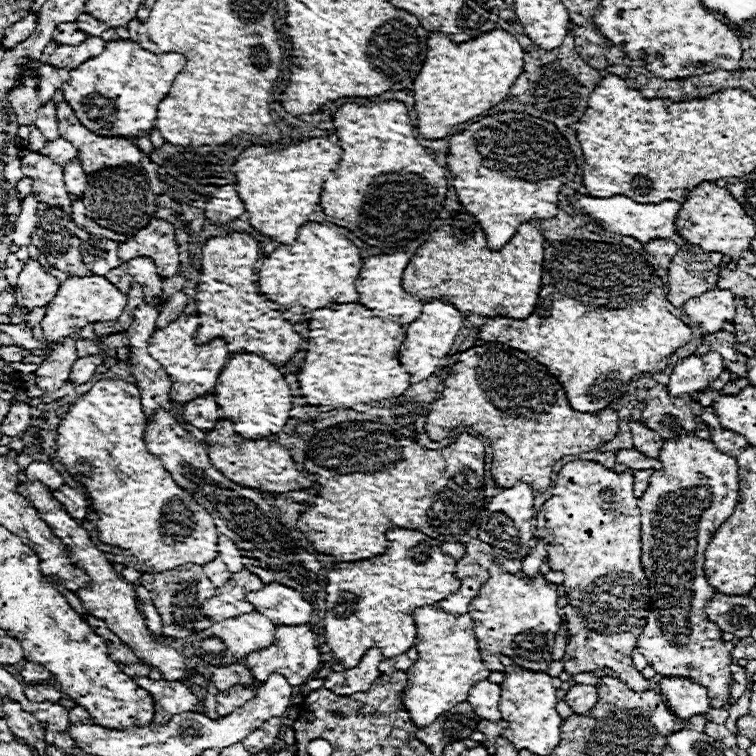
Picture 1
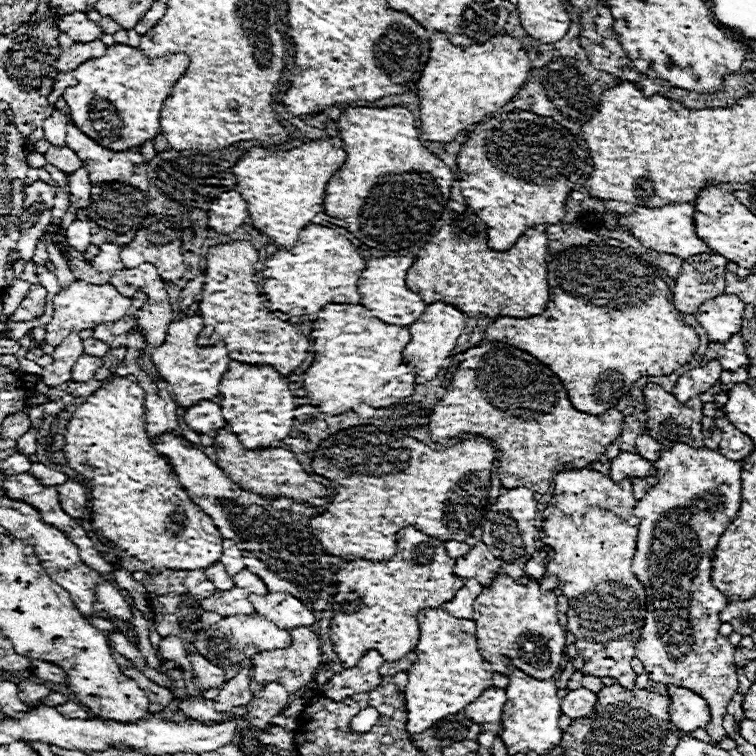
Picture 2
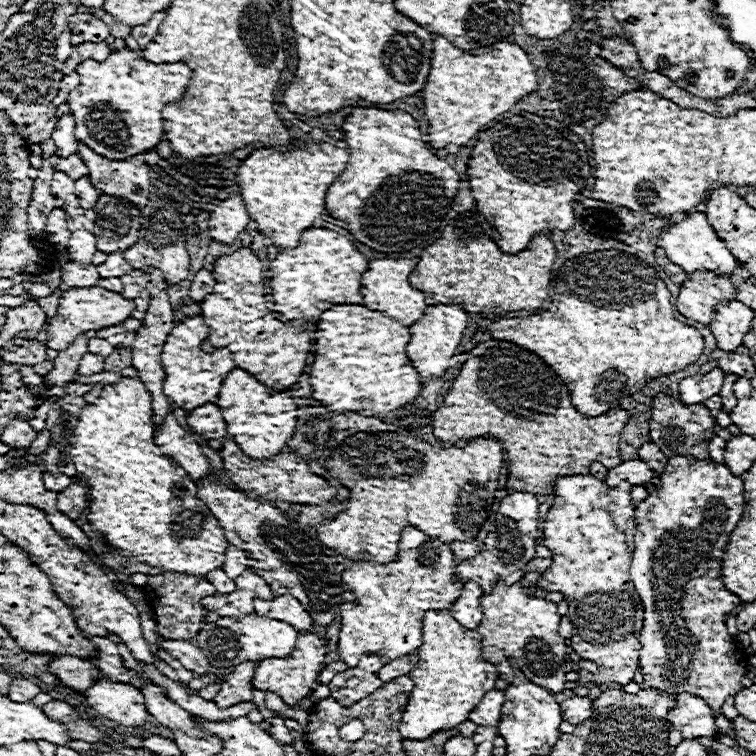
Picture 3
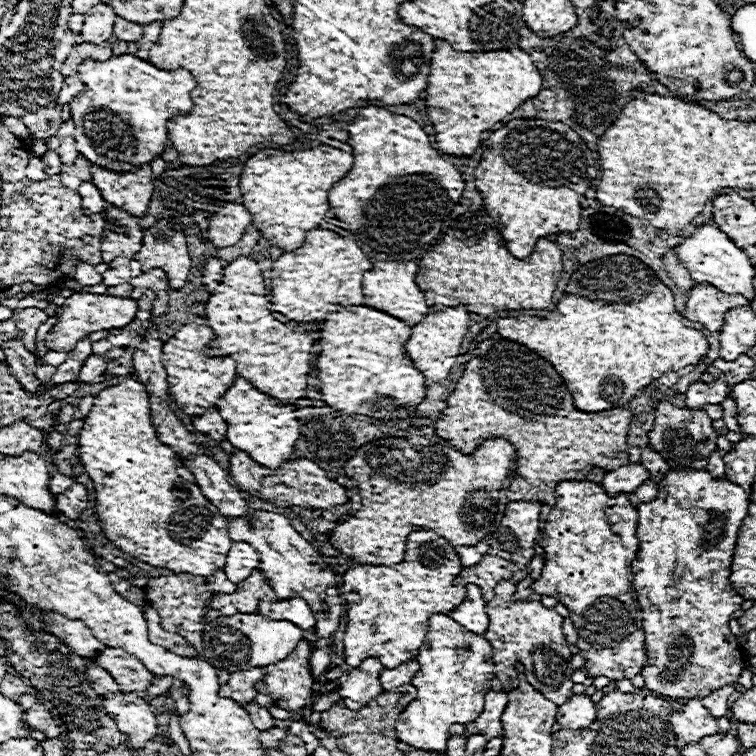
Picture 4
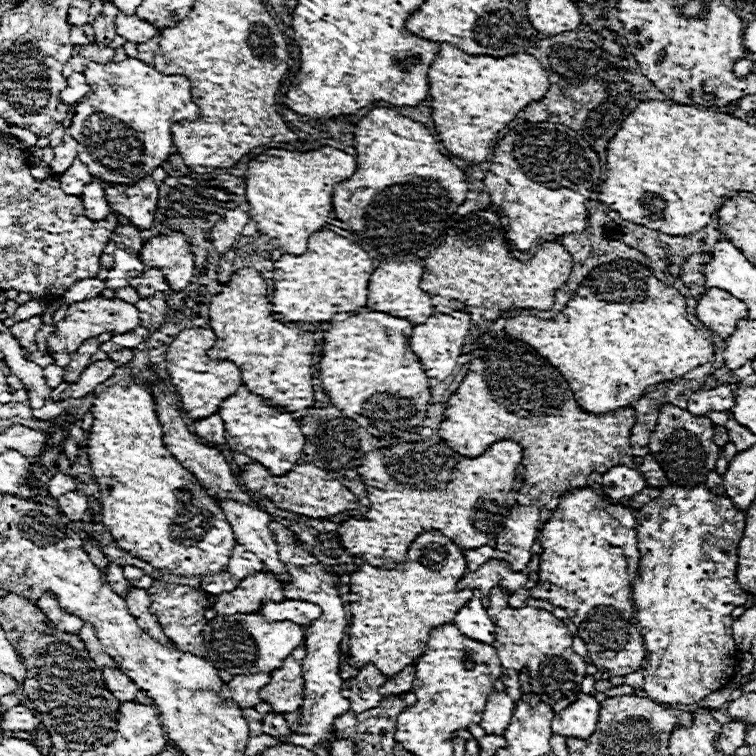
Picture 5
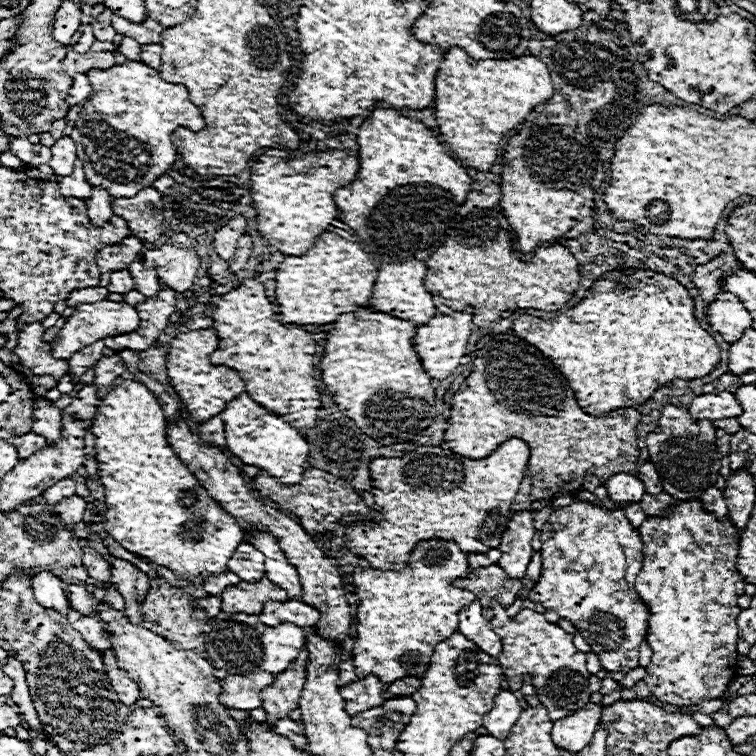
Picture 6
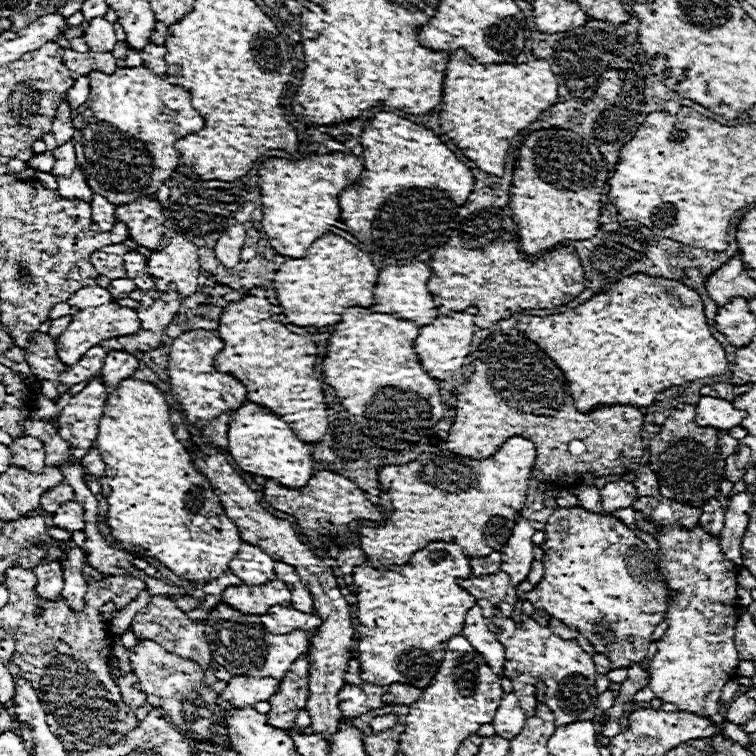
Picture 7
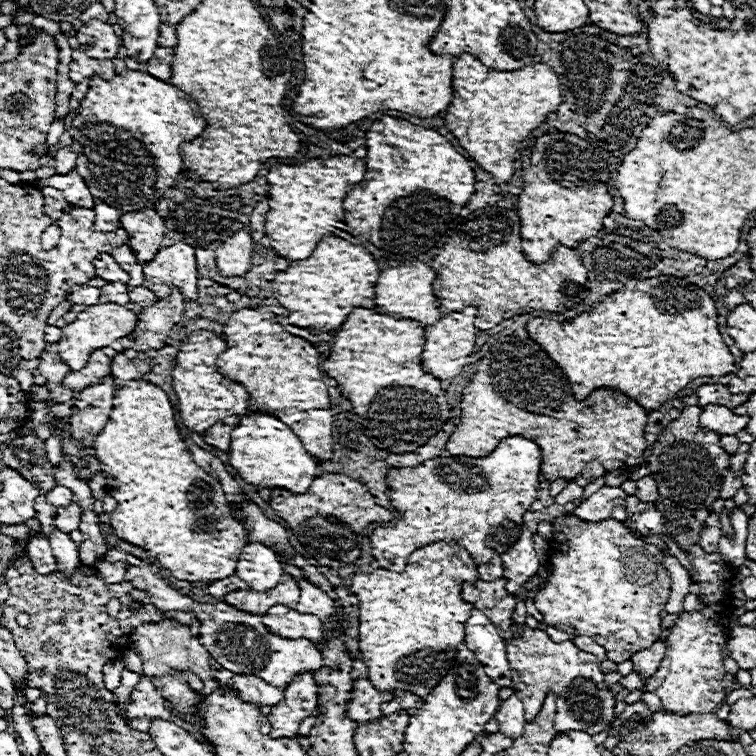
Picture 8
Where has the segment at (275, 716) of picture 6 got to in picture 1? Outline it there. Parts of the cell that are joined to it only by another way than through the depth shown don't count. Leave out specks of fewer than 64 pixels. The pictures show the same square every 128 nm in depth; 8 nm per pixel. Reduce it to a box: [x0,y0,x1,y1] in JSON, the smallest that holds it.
[244,624,320,686]

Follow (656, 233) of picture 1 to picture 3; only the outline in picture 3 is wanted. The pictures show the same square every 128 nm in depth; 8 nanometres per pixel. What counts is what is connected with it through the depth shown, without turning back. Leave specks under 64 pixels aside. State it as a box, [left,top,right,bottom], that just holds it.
[658,210,740,276]

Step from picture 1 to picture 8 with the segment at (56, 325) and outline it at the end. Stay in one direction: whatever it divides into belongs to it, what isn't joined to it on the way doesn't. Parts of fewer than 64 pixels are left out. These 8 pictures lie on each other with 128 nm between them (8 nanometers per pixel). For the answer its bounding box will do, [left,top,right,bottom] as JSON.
[58,304,136,370]

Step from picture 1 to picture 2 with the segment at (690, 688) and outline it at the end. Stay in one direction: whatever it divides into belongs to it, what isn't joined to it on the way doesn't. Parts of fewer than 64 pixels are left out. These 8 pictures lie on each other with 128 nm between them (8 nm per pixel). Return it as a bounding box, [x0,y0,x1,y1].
[668,686,710,732]

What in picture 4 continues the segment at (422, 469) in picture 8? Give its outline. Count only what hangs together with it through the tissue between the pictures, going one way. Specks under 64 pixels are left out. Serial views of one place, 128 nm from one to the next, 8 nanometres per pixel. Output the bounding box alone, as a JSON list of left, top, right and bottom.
[330,436,514,566]

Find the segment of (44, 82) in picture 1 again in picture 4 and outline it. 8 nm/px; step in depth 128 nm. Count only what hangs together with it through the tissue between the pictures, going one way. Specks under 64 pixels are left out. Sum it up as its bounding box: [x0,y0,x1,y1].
[56,72,84,104]

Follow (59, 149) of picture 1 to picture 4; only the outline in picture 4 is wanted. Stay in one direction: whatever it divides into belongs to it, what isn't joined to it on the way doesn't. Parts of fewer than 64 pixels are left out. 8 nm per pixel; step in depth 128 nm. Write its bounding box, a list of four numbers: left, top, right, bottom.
[60,154,92,190]

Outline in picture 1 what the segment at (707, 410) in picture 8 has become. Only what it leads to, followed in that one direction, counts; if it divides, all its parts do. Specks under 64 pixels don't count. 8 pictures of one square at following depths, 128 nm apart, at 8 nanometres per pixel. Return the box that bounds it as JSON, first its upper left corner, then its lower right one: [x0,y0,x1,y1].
[668,352,724,396]

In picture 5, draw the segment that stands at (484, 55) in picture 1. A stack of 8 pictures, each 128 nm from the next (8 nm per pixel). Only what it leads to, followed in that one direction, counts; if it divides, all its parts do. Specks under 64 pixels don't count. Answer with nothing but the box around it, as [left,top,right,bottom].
[428,42,550,164]

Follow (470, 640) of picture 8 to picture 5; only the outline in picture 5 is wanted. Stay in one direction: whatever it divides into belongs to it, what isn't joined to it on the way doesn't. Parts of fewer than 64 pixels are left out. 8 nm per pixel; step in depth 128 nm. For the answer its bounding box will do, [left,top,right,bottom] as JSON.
[454,590,496,644]

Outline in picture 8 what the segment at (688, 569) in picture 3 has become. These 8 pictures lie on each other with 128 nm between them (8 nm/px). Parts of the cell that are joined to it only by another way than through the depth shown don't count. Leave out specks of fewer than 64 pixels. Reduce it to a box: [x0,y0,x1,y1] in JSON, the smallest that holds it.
[646,544,734,714]

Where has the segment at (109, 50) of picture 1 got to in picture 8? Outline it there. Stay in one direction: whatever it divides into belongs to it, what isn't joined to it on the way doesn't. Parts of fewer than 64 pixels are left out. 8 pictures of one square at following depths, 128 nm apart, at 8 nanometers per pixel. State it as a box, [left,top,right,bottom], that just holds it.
[70,70,206,212]

